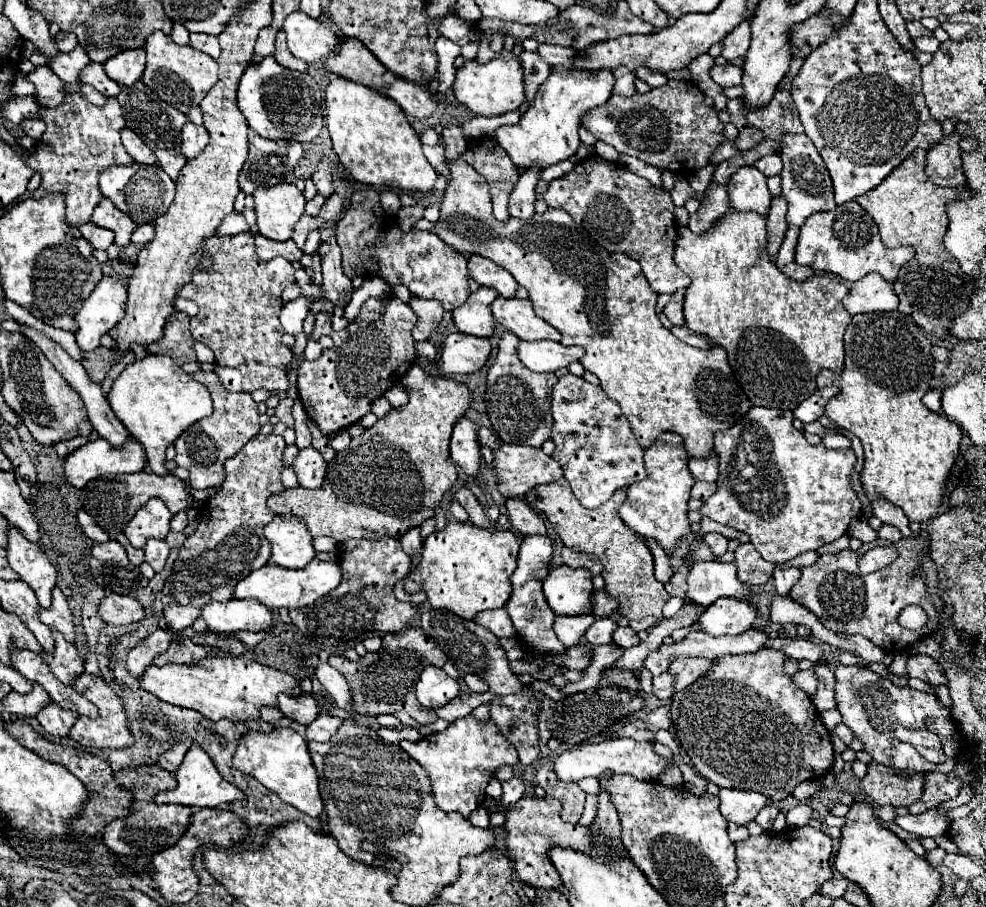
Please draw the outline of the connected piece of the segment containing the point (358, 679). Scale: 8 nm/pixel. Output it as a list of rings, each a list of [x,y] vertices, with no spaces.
[[[410,627],[406,633],[388,633],[382,637],[382,647],[374,653],[366,653],[358,661],[348,661],[344,657],[330,657],[328,663],[336,667],[348,681],[352,691],[352,711],[360,717],[378,717],[386,713],[404,711],[416,723],[430,725],[438,719],[436,711],[422,707],[414,695],[414,683],[420,671],[428,665],[442,667],[446,663],[446,655],[440,647],[418,627]]]

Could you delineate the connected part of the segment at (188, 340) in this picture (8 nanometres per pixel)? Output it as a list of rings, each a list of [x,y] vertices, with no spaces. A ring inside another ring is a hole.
[[[172,313],[166,319],[164,325],[164,335],[156,343],[148,345],[148,353],[160,353],[160,355],[170,355],[178,365],[196,361],[196,353],[192,349],[192,335],[188,329],[190,317],[186,313]]]

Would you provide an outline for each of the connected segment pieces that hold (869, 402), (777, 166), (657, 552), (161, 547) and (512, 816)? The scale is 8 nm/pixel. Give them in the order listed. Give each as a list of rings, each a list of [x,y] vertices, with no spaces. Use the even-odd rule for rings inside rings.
[[[884,311],[884,313],[864,313],[854,315],[850,327],[844,335],[846,343],[846,363],[840,375],[822,369],[816,377],[818,387],[836,385],[840,391],[836,397],[830,399],[826,405],[826,417],[836,425],[852,431],[864,447],[864,469],[862,469],[862,483],[868,497],[886,497],[890,503],[900,507],[910,521],[926,521],[938,511],[942,489],[946,477],[954,465],[958,455],[962,431],[960,427],[924,407],[922,397],[924,389],[930,389],[934,357],[928,333],[922,331],[910,317],[898,311]]]
[[[772,153],[772,155],[766,155],[766,157],[758,159],[758,163],[754,163],[754,167],[760,169],[766,177],[778,175],[782,171],[782,159],[776,153]]]
[[[648,539],[646,541],[652,557],[654,557],[654,575],[660,583],[666,583],[670,577],[672,577],[672,563],[670,563],[670,557],[666,555],[666,551],[658,545],[658,541],[654,539]]]
[[[148,539],[144,553],[146,553],[146,561],[152,565],[154,571],[162,571],[164,563],[168,559],[168,543],[164,539]]]
[[[522,797],[514,809],[504,811],[506,823],[504,823],[504,843],[508,849],[510,859],[514,861],[518,877],[532,885],[532,887],[544,887],[544,889],[558,889],[562,885],[560,875],[556,873],[554,865],[548,859],[548,849],[554,845],[578,849],[578,851],[590,851],[592,837],[590,829],[582,825],[570,825],[560,819],[560,801],[554,797]]]

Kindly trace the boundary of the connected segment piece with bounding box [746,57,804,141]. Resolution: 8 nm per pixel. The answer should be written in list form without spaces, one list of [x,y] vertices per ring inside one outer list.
[[[794,57],[790,63],[790,71],[780,81],[772,101],[766,107],[750,109],[746,113],[746,119],[752,125],[756,125],[758,129],[762,129],[766,139],[782,141],[784,135],[788,135],[788,133],[804,133],[804,127],[798,119],[798,111],[796,111],[792,95],[790,95],[790,81],[798,75],[802,63],[804,63],[802,57]]]

